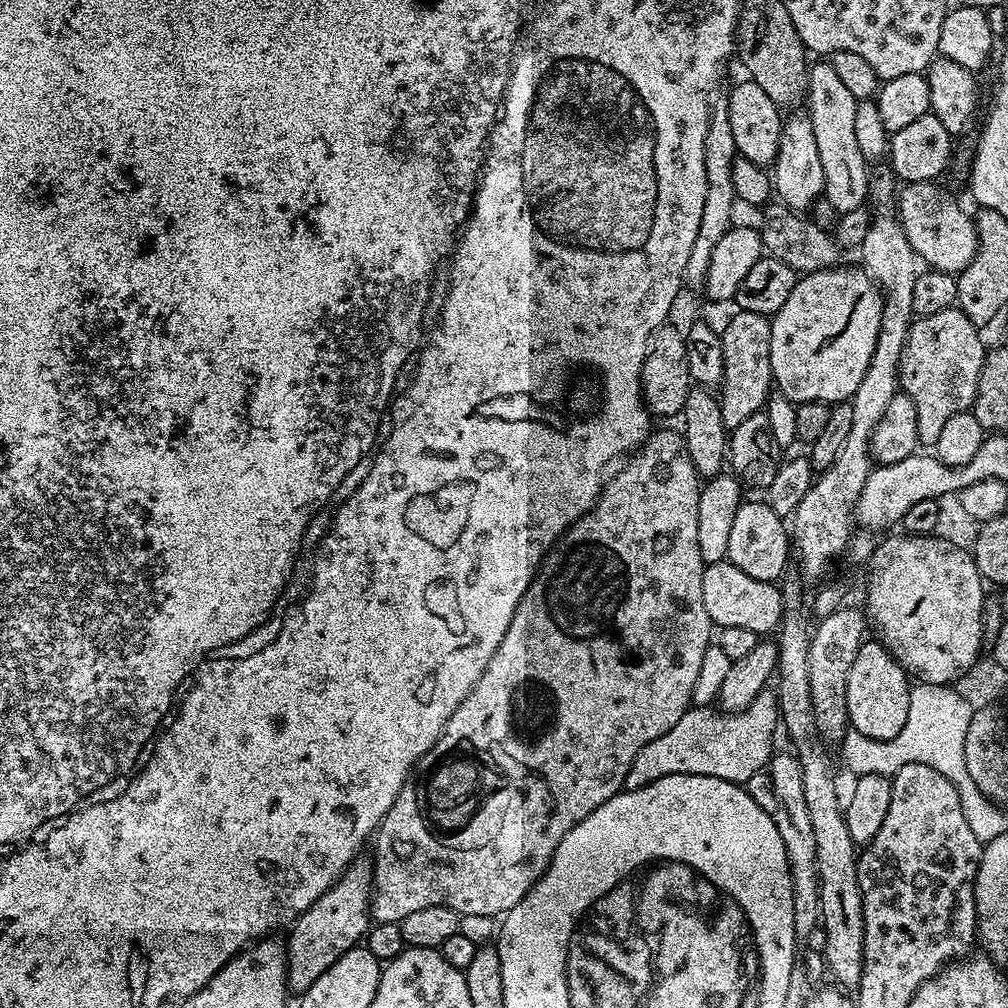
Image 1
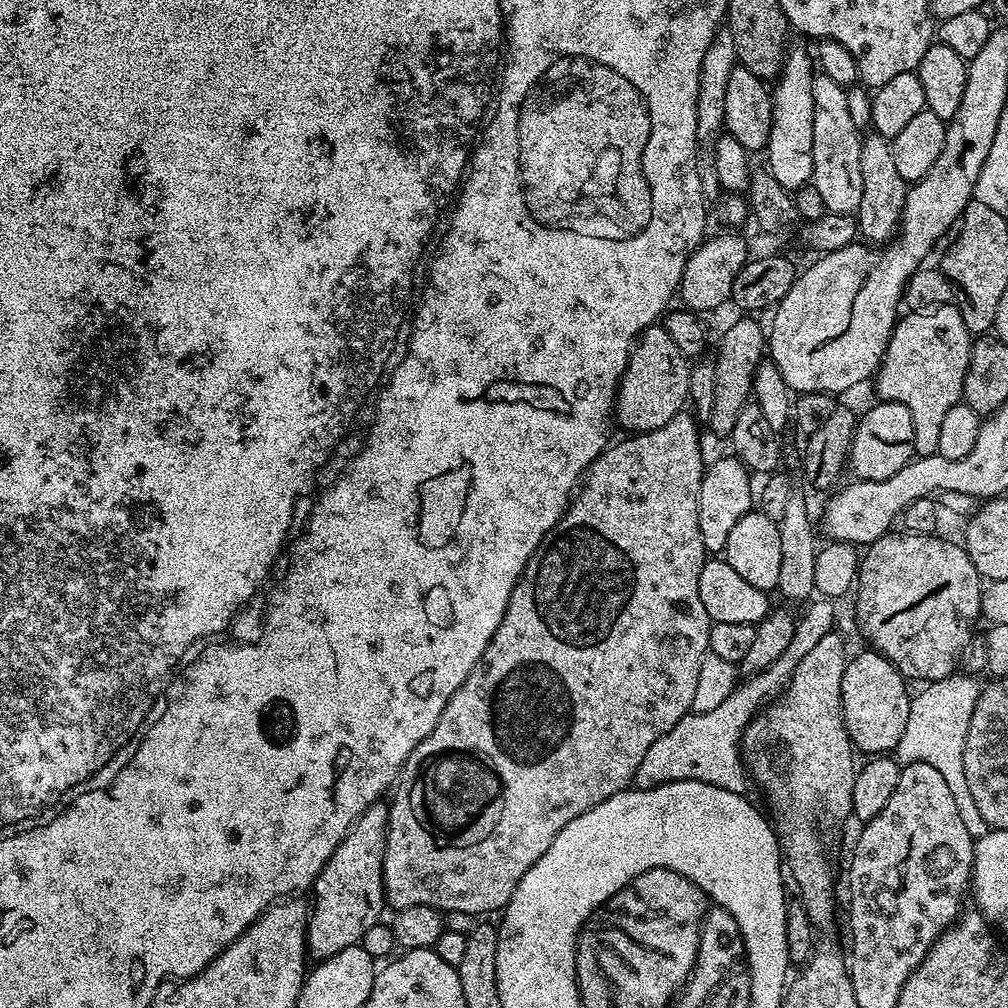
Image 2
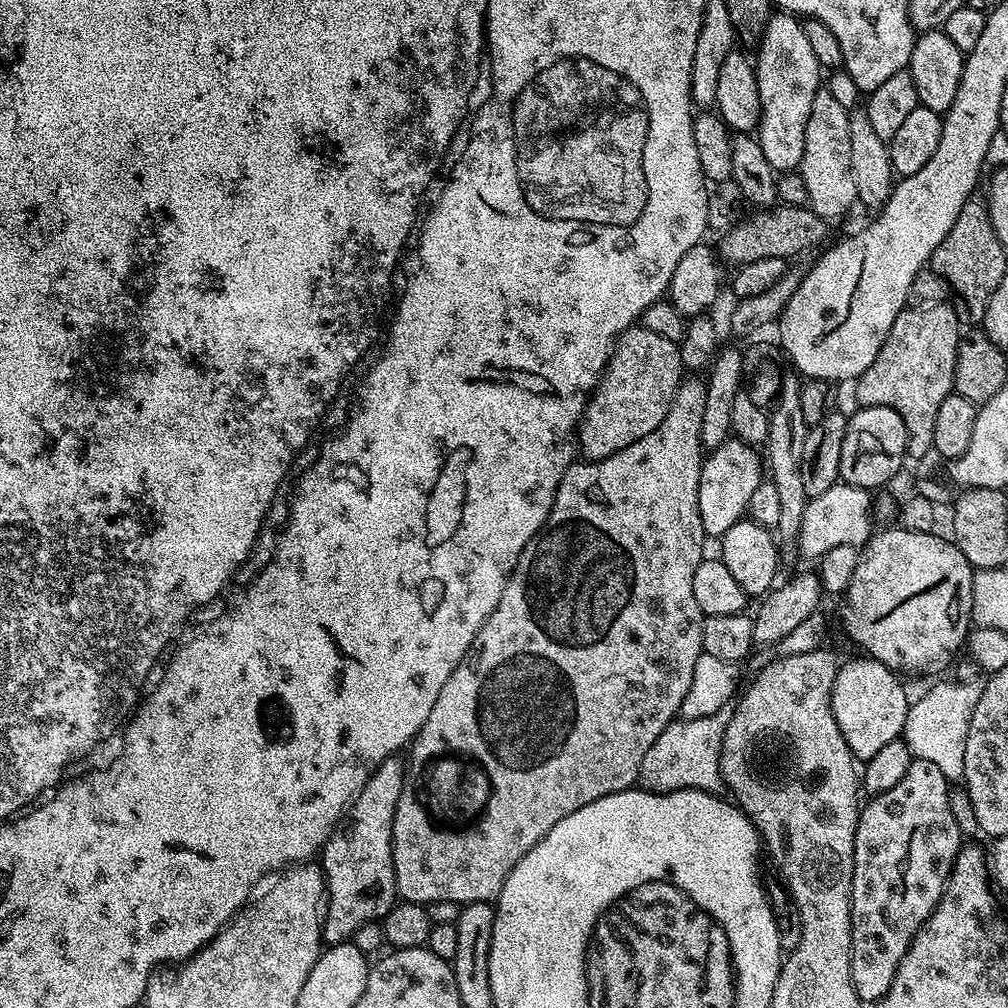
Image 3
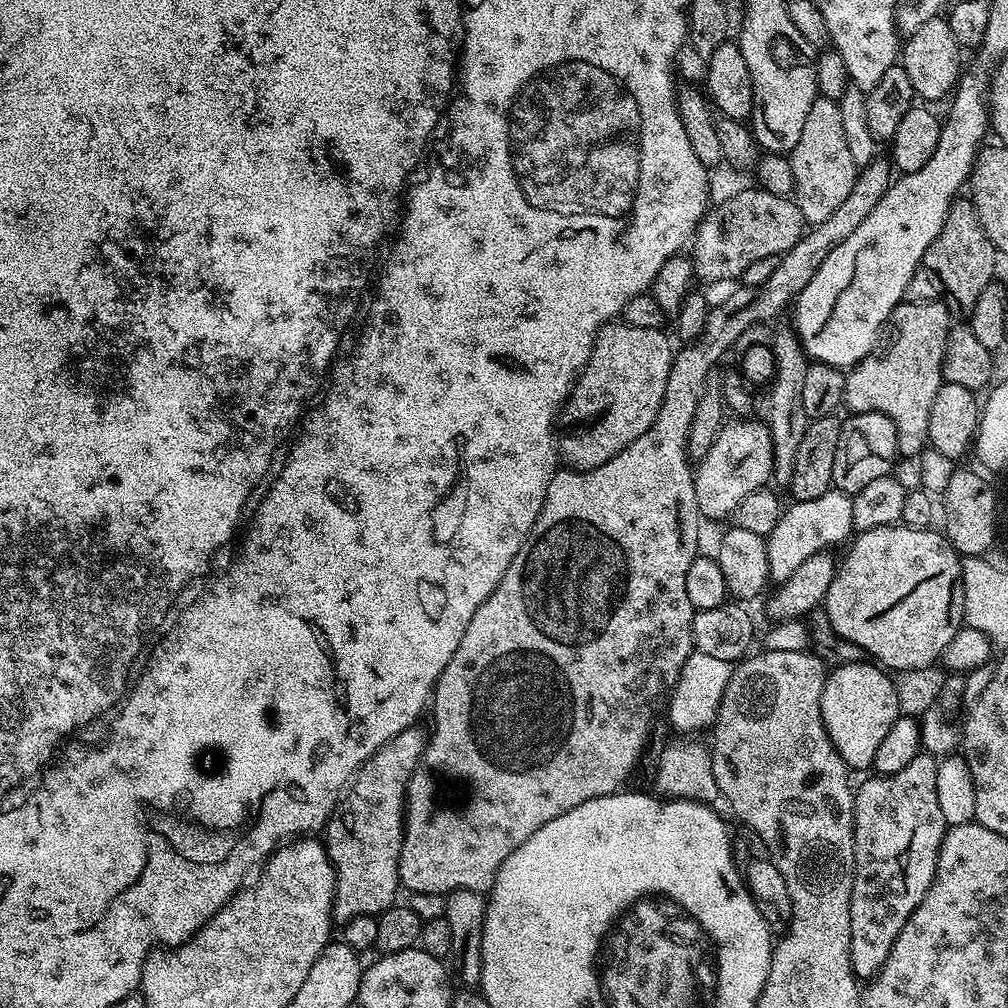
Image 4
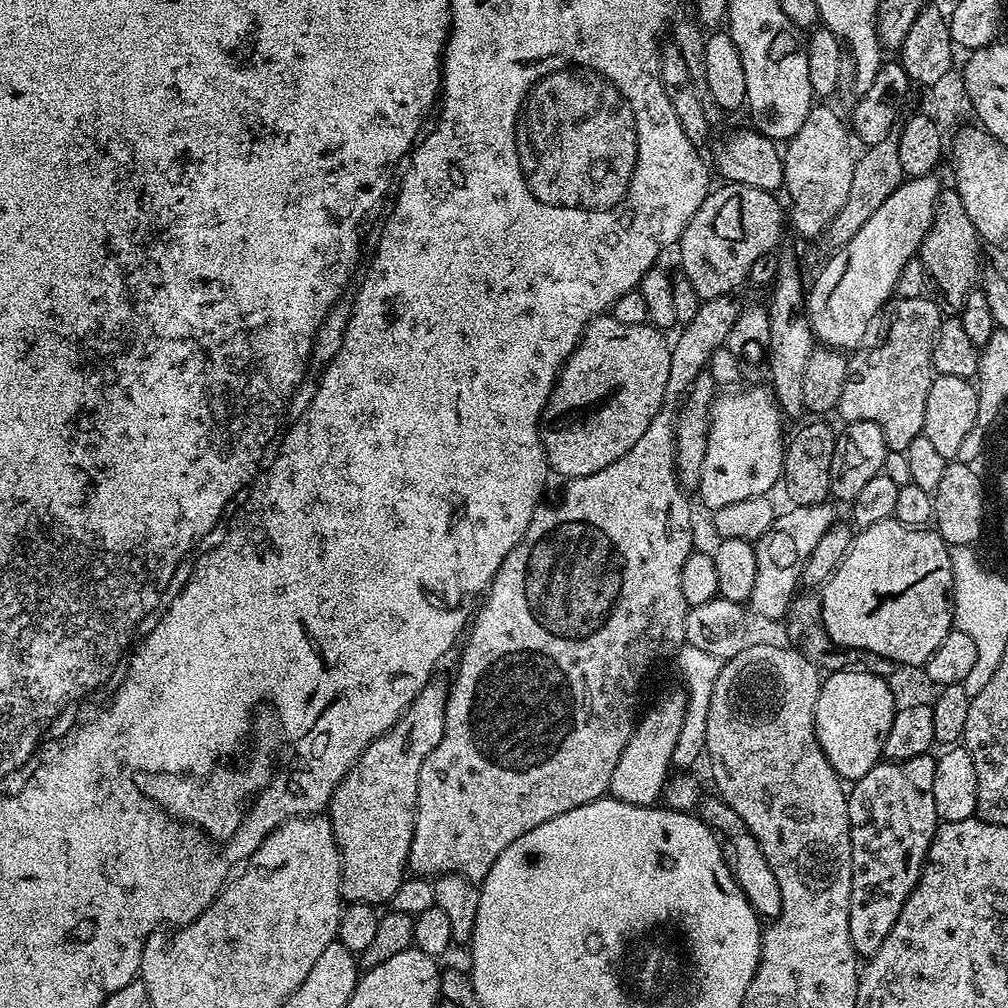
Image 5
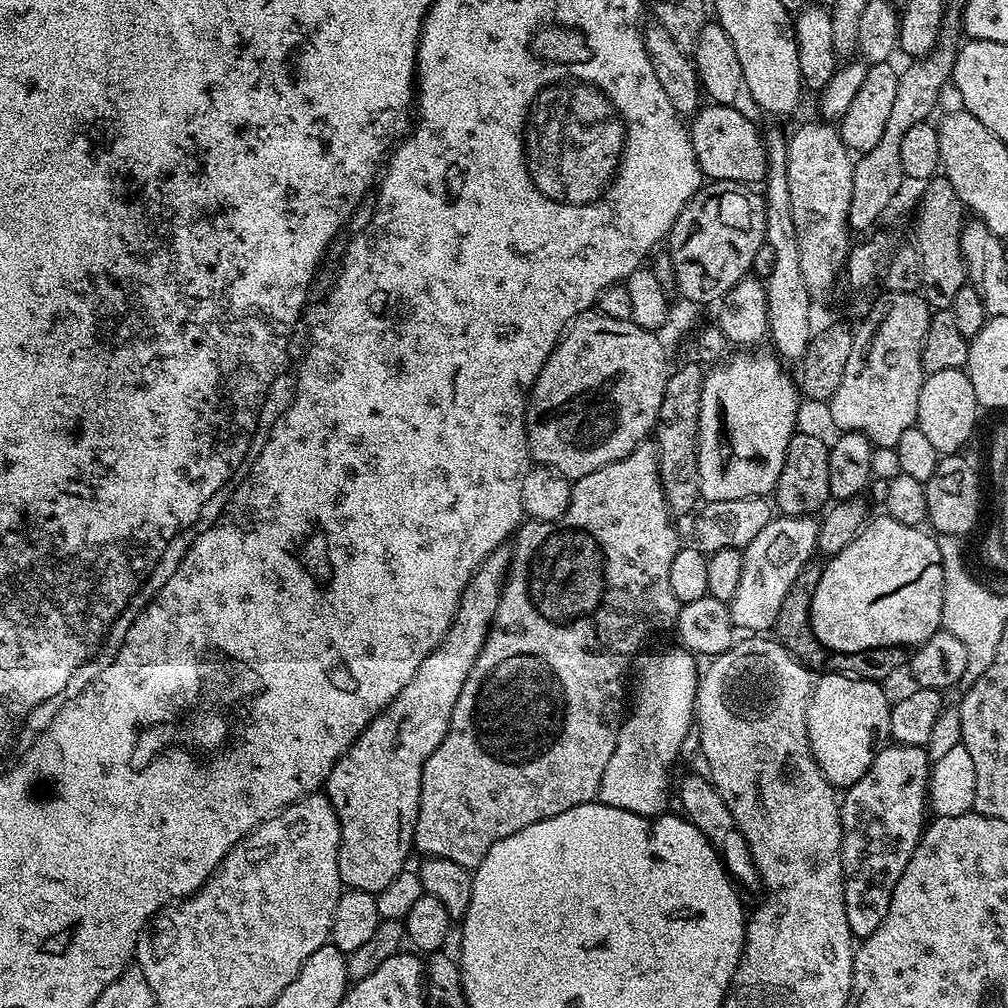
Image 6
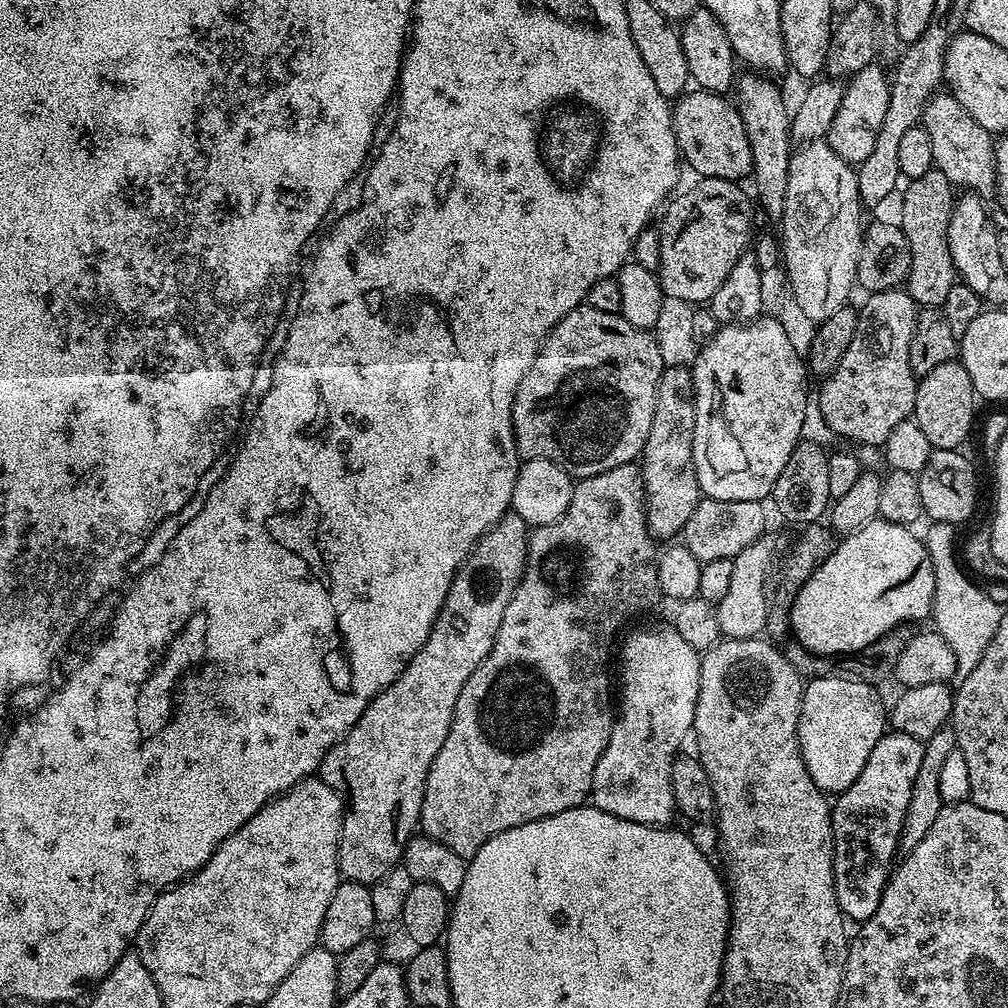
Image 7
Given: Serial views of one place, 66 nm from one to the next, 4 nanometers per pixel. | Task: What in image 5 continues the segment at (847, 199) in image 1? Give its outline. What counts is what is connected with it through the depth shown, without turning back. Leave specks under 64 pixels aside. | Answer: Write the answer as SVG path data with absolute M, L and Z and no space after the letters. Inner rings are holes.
M817 103L808 111L806 122L802 122L798 134L786 141L782 152L790 224L804 236L819 237L834 218L834 214L842 210L842 202L846 202L846 193L850 191L850 178L854 178L856 165L856 156L852 152L853 141L845 121L844 124L840 121L841 113L835 107L827 108L824 104L827 103Z

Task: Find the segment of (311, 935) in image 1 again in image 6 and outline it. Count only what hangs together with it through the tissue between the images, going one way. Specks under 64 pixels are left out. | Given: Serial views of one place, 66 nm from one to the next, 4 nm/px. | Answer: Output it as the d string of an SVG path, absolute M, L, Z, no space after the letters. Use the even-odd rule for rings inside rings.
M507 547L495 548L470 578L462 598L458 602L456 617L446 630L442 642L418 666L414 678L402 686L400 693L388 704L384 711L378 713L362 730L362 734L348 748L344 755L336 759L326 781L326 795L332 801L336 817L340 823L340 849L338 850L338 870L340 882L345 889L373 894L386 890L399 872L405 871L408 855L413 855L414 830L420 809L422 794L422 770L426 758L438 750L450 718L454 714L454 702L462 694L462 686L482 650L492 625L498 602L502 598L504 581L508 579L508 566L512 563L512 553Z

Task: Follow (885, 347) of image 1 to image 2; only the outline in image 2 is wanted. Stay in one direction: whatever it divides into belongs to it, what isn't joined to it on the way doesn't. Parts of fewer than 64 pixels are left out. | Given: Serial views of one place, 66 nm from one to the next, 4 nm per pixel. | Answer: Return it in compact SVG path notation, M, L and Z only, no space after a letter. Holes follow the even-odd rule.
M870 134L860 145L859 161L862 173L862 202L854 213L858 232L869 245L883 246L897 235L900 214L904 209L909 181L902 178L895 168L891 143L881 136Z

